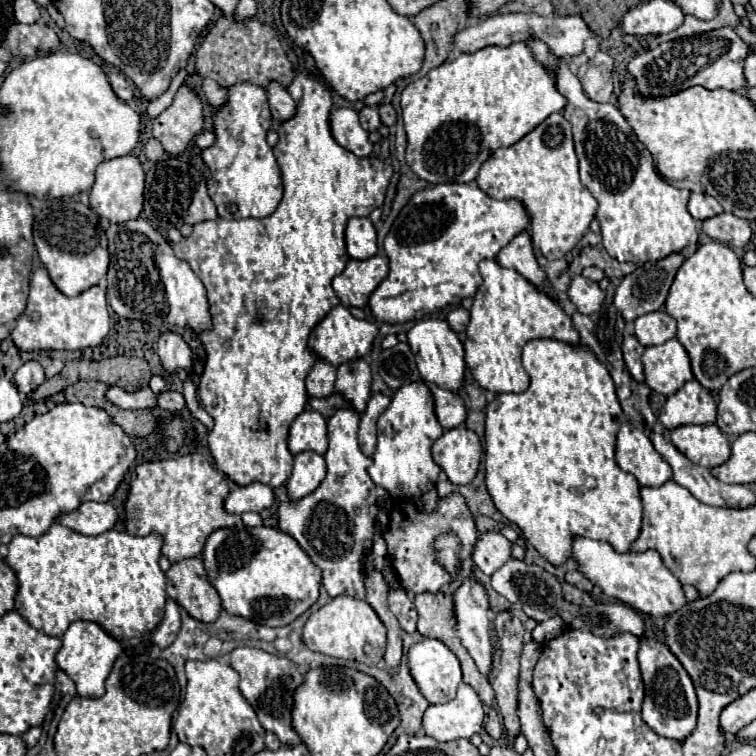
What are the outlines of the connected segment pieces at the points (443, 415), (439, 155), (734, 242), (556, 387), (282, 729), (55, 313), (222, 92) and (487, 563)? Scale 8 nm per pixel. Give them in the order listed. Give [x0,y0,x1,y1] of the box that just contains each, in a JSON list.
[[430,385,466,431],[402,43,566,185],[702,213,752,247],[484,339,642,565],[230,647,302,747],[12,267,110,351],[202,79,228,109],[472,531,512,575]]

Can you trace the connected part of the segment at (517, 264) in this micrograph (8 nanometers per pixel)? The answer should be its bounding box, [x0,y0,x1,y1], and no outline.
[496,231,556,299]

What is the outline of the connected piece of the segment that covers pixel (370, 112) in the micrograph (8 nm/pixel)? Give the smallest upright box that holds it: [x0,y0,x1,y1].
[360,107,380,133]

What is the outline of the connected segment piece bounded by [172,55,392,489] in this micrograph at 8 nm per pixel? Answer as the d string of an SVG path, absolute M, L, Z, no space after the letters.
M310 55L304 57L300 71L286 91L296 101L296 115L282 123L278 131L280 141L274 147L284 185L284 195L276 211L264 219L226 221L218 217L202 221L194 225L188 237L172 245L176 257L188 261L204 283L214 321L208 333L196 335L208 353L198 397L216 423L208 435L210 453L218 471L236 485L260 481L272 489L286 485L292 473L292 453L286 443L288 427L304 411L308 401L304 381L316 363L314 353L308 349L308 335L340 303L332 289L332 277L340 275L350 259L344 243L344 225L348 217L368 217L372 209L382 207L392 177L392 165L370 157L360 159L334 141L330 133L332 99Z

